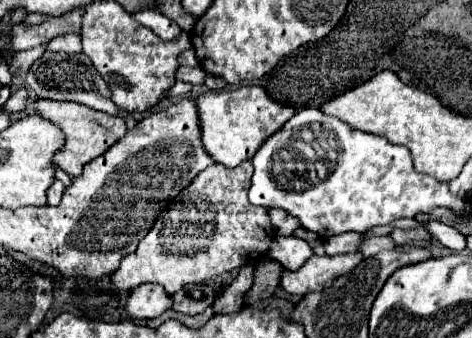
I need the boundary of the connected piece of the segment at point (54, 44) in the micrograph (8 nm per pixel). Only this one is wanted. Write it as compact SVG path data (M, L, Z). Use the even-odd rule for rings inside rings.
M59 35L45 43L47 51L65 51L65 53L79 53L81 51L81 37L79 35Z

